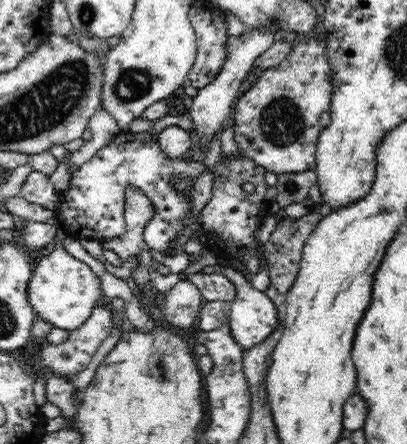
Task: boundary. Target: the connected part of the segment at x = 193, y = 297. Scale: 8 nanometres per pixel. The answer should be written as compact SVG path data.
M182 279L177 284L175 284L171 290L166 293L167 298L163 300L163 310L165 310L165 320L167 324L174 328L175 330L185 330L189 326L193 326L193 322L197 320L200 315L202 294L201 291L188 279Z

